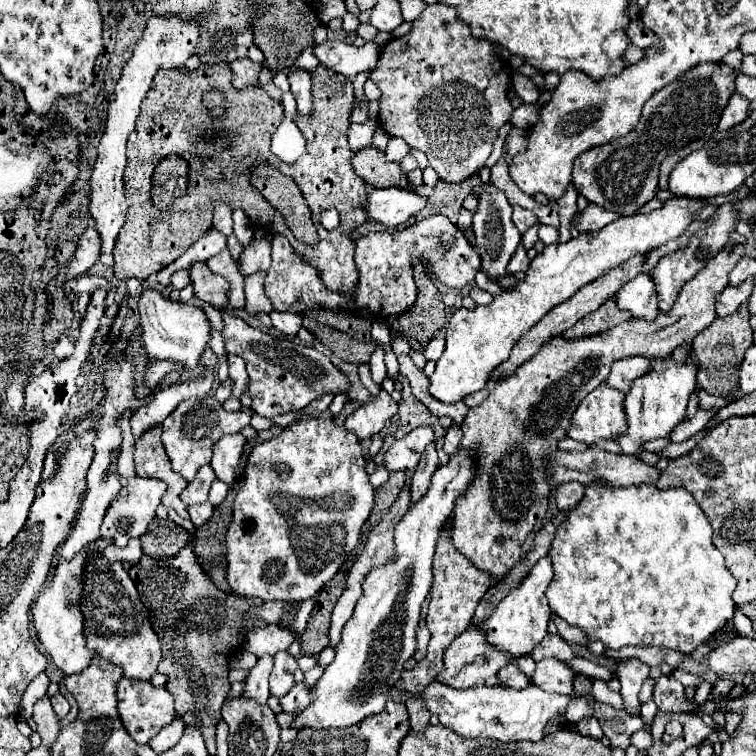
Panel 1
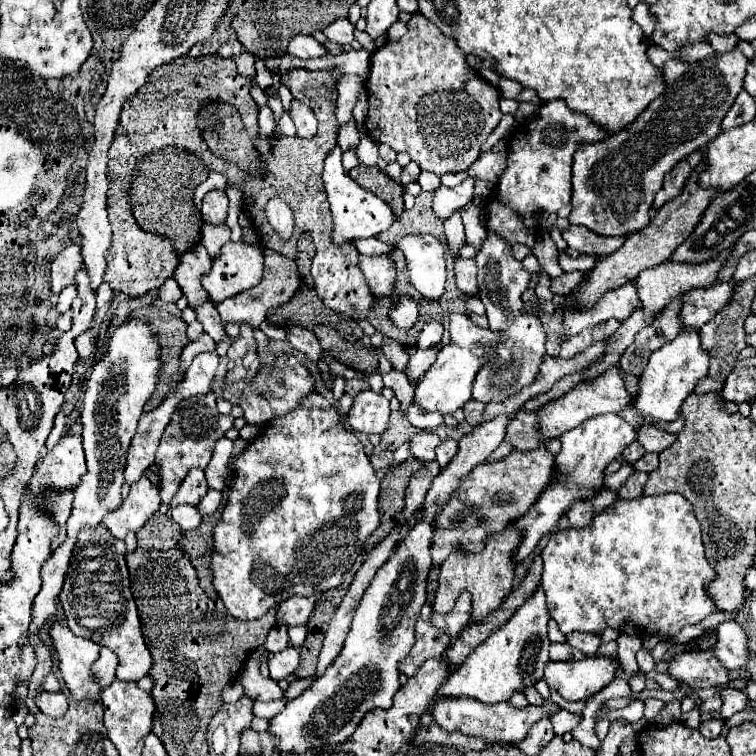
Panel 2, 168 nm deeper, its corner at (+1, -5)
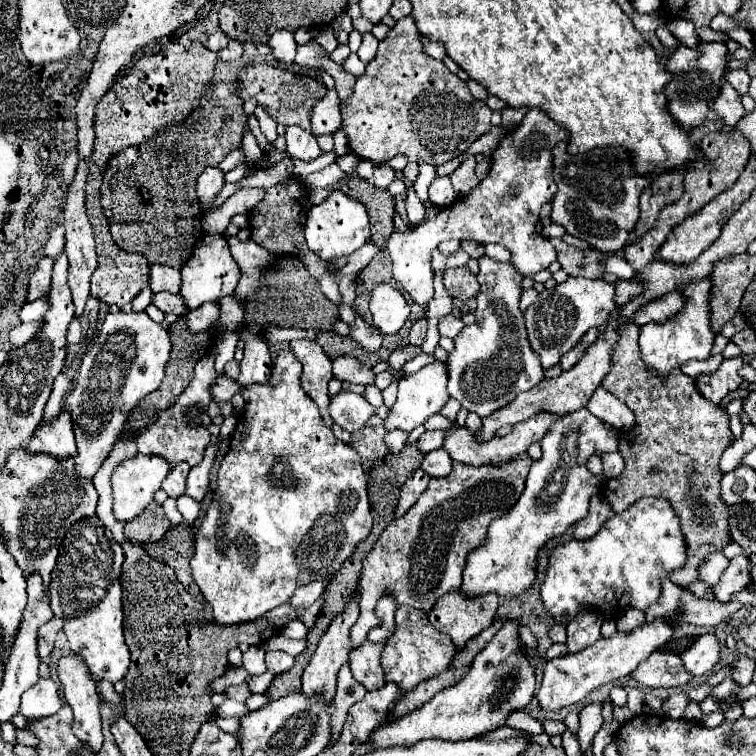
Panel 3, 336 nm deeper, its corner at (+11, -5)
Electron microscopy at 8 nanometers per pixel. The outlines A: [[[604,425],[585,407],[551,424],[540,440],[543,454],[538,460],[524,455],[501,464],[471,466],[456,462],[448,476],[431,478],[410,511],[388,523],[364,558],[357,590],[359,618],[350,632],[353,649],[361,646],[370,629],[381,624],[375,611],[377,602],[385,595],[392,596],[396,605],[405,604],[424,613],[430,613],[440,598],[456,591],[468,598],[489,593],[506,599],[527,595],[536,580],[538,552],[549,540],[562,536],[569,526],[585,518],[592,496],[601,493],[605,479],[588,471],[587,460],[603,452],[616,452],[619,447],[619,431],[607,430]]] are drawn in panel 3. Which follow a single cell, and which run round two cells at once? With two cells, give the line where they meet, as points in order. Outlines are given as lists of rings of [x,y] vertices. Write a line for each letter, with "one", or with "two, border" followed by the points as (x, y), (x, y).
A: two, border (532, 461), (523, 489), (513, 506), (488, 525), (483, 539), (467, 555), (459, 590)

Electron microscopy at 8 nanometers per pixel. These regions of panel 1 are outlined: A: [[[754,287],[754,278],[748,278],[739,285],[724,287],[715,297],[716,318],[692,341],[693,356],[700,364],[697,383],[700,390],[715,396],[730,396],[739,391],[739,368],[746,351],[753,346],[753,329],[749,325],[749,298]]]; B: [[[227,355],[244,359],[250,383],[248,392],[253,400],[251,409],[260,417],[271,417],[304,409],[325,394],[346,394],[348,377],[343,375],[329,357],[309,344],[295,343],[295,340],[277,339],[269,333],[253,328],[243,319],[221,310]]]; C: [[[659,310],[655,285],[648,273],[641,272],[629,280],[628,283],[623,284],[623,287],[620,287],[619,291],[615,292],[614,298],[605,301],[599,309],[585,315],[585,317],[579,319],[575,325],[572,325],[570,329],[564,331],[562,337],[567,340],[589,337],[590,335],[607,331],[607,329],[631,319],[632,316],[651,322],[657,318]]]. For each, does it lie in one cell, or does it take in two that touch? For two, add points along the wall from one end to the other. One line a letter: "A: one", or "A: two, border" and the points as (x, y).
A: two, border (747, 301), (744, 301), (727, 316), (716, 317)
B: one
C: two, border (614, 298), (615, 304), (620, 309), (626, 310), (632, 315)

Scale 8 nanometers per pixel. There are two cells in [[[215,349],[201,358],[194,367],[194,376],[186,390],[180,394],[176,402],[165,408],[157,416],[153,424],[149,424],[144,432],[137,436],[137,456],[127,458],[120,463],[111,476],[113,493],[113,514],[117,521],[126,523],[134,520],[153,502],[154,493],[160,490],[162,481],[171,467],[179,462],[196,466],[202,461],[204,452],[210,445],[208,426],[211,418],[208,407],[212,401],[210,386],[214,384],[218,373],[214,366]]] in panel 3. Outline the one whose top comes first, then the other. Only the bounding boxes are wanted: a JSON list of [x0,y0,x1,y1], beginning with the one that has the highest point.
[[135,348,218,467],[111,453,171,523]]

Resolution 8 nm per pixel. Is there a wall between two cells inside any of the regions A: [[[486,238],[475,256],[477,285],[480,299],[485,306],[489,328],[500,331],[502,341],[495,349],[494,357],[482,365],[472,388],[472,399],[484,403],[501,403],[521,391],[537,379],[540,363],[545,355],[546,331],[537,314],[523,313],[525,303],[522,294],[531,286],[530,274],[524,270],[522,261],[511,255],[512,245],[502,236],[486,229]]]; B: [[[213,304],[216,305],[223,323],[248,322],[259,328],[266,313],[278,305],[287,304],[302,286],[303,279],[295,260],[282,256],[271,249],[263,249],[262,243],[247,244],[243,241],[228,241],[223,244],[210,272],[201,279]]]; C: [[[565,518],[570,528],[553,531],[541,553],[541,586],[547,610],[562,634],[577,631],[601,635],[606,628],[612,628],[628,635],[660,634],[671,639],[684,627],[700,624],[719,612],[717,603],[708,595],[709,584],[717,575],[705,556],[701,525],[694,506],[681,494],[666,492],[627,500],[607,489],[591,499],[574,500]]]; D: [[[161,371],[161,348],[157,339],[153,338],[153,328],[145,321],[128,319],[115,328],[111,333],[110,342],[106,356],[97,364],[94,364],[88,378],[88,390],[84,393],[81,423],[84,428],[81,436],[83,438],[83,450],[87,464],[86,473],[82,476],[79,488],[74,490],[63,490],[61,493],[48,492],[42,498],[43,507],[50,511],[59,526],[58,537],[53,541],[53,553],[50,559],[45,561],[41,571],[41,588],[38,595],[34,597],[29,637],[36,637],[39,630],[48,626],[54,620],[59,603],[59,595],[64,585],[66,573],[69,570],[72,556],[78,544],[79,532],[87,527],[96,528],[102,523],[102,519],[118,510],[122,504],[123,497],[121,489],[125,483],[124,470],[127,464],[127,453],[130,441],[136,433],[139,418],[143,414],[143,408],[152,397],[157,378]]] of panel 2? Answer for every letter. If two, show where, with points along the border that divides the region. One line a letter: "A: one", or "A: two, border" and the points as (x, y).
A: one
B: two, border (264, 249), (262, 252), (263, 272), (259, 281), (247, 290), (231, 295), (216, 305)
C: two, border (617, 496), (607, 507), (595, 514), (588, 525), (570, 527)
D: two, border (73, 490), (72, 506), (65, 523), (66, 538), (53, 551)

